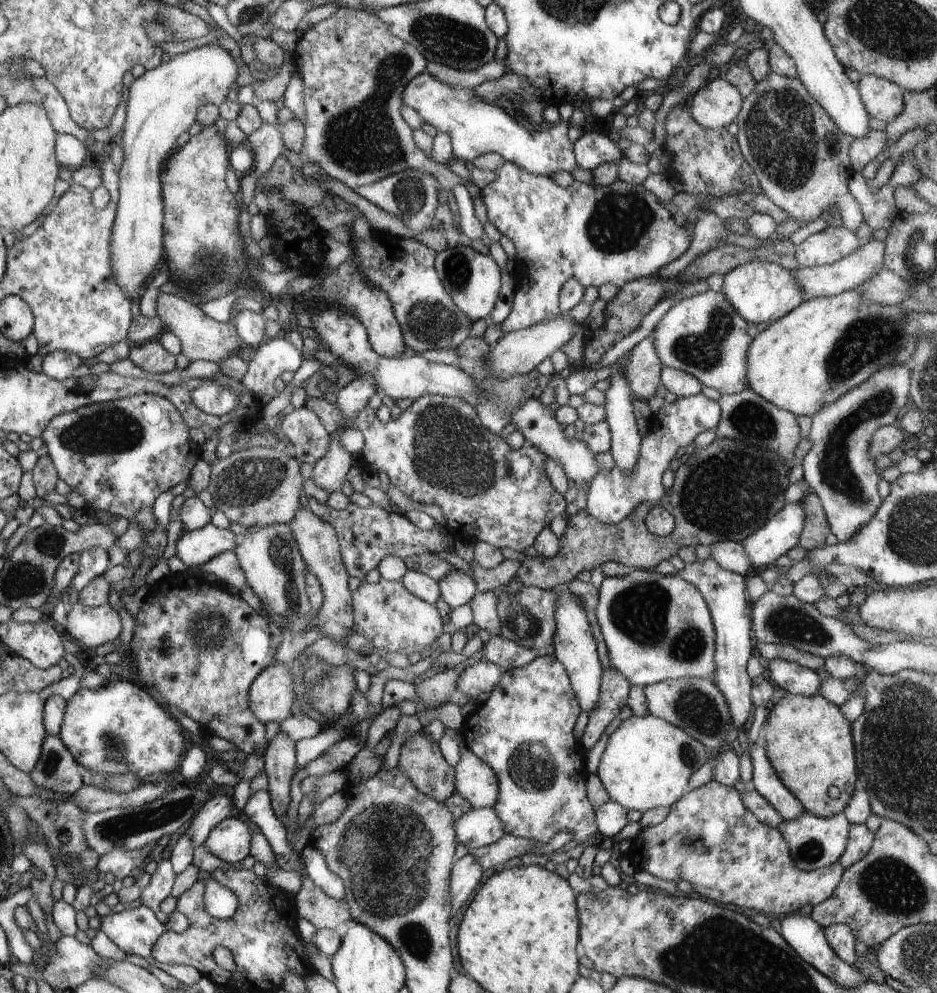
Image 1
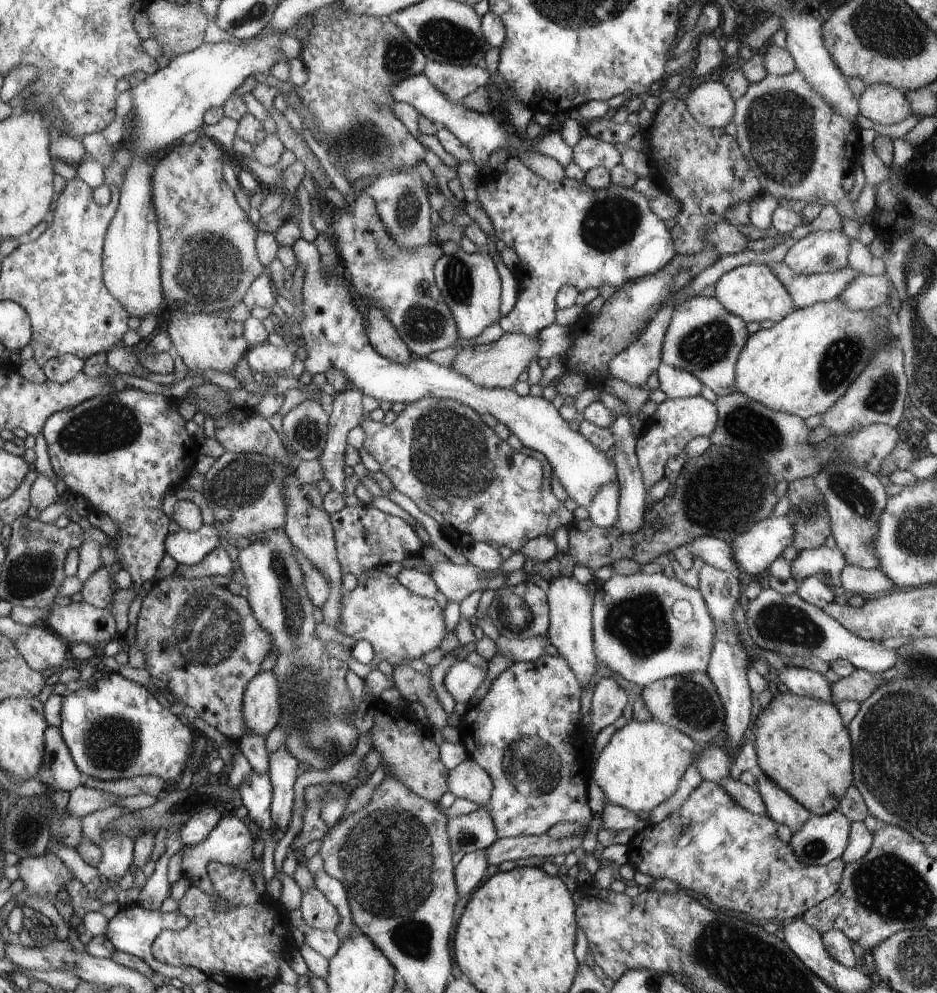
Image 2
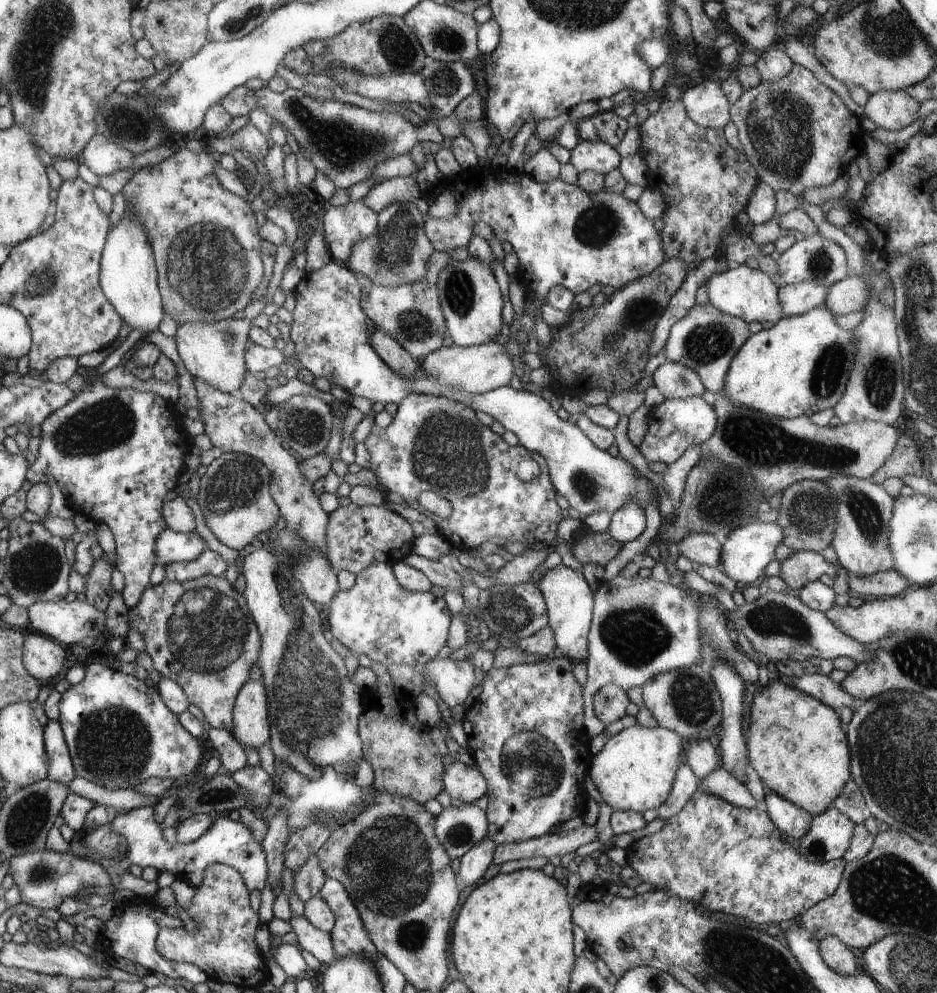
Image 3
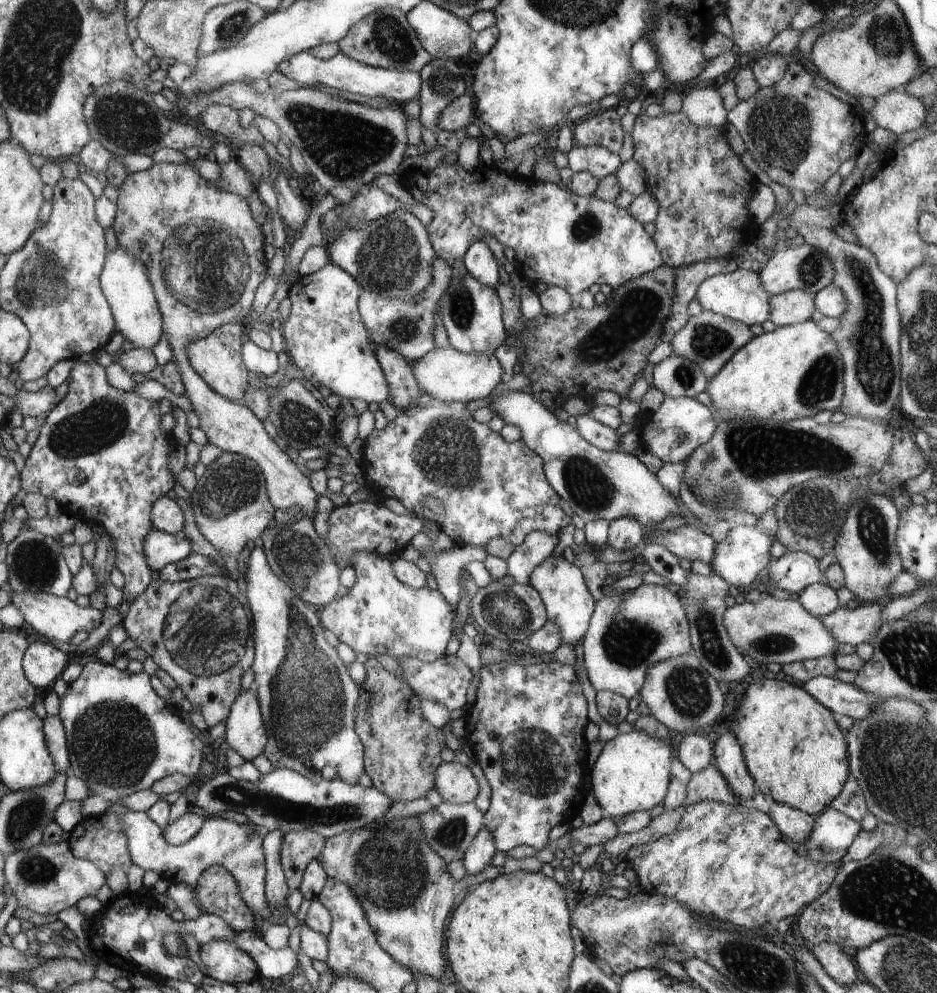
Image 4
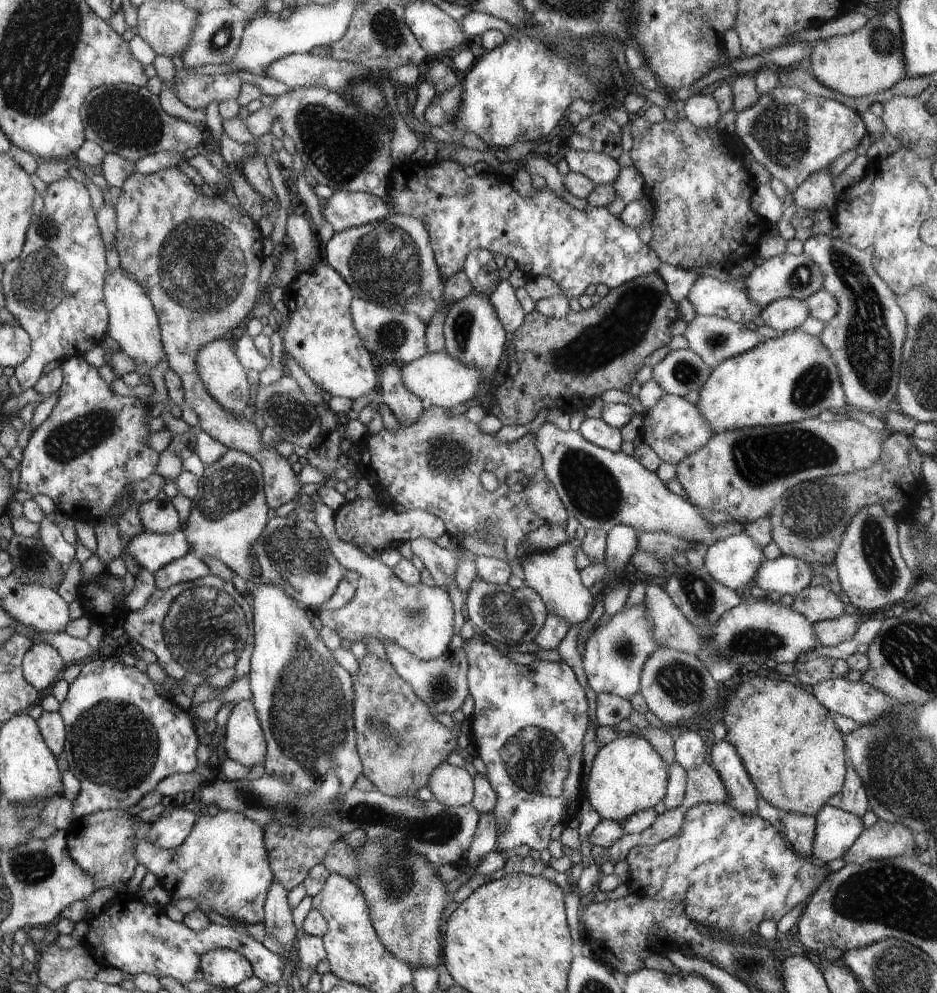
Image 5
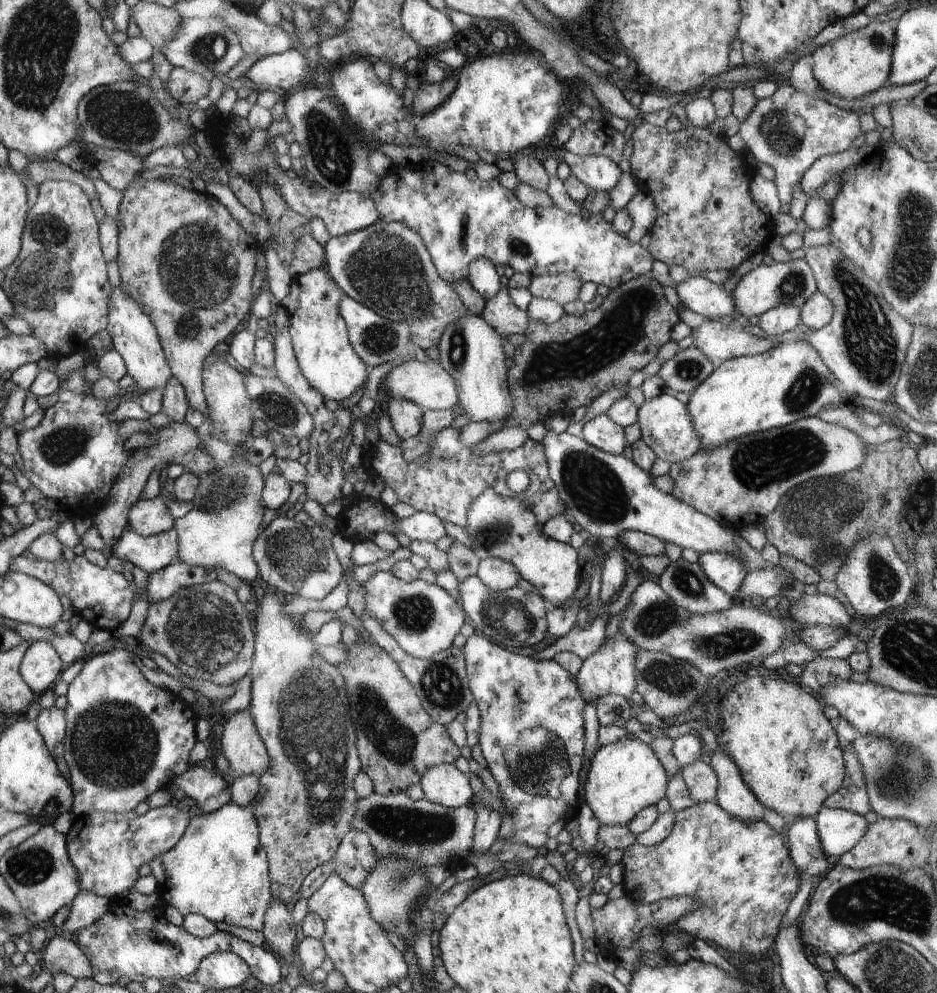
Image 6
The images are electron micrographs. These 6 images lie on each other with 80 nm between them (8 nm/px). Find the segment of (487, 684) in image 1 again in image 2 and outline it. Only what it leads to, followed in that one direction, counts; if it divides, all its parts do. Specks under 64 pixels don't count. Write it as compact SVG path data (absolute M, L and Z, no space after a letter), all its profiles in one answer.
M459 658L444 676L444 688L450 692L455 702L468 704L474 691L484 681L487 671L470 664L466 659Z

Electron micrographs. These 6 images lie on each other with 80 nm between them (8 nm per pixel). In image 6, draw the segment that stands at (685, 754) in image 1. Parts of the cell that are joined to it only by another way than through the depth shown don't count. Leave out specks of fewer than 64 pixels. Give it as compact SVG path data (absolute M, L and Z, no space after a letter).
M626 736L599 747L590 759L585 778L585 803L602 825L626 826L642 809L656 805L666 794L669 778L650 745L637 736Z

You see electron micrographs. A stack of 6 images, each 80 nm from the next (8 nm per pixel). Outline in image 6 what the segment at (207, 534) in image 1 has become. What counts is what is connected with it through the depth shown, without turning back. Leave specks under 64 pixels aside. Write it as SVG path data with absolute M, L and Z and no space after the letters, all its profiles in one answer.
M173 528L147 537L128 529L113 544L110 556L128 560L151 575L165 569L177 558L178 551L180 536Z

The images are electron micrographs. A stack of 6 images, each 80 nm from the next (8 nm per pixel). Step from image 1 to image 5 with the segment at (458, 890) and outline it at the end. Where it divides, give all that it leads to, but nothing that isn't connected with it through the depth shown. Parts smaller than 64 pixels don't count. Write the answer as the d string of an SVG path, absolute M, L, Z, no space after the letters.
M482 813L479 816L478 826L476 832L473 834L472 844L466 853L469 866L476 868L482 858L489 852L496 850L498 831L498 821L494 813Z

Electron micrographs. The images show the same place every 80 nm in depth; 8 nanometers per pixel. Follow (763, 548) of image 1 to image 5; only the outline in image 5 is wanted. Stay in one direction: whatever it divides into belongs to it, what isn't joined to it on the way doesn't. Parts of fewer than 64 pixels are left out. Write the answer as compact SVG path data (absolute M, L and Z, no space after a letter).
M742 531L708 545L703 552L704 569L717 583L746 594L765 558L760 546Z

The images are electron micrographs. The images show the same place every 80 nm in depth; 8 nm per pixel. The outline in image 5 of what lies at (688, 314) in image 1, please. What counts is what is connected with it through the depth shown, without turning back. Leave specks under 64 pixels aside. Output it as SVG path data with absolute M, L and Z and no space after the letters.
M696 315L683 334L693 350L711 368L723 360L748 352L763 341L757 331L730 319Z

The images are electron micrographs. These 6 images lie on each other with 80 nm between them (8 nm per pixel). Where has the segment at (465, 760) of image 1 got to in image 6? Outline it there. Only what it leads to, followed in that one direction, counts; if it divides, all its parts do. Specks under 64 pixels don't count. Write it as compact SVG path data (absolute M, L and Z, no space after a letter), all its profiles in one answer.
M452 763L432 765L423 772L420 788L430 802L441 804L448 808L458 808L471 805L472 788L466 774L456 770Z

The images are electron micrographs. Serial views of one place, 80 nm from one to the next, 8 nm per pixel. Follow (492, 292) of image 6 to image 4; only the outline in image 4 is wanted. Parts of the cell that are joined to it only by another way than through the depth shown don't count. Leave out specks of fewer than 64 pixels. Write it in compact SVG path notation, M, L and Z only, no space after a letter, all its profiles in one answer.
M476 241L463 256L466 270L482 286L495 289L499 283L497 259L484 241Z

